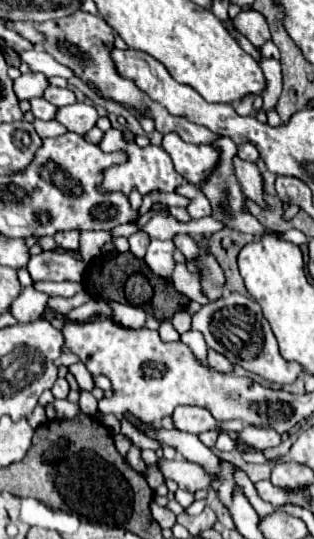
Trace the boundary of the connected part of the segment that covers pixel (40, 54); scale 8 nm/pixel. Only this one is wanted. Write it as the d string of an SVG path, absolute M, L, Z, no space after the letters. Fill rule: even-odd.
M35 48L35 50L23 52L21 60L27 62L33 72L43 72L45 76L63 76L63 78L73 76L73 72L67 66L55 62L43 48Z

